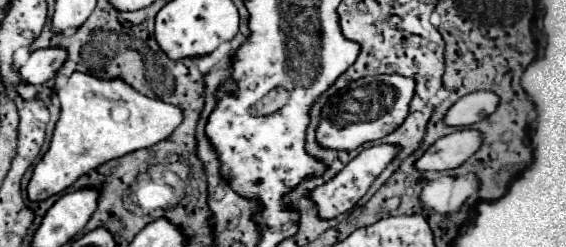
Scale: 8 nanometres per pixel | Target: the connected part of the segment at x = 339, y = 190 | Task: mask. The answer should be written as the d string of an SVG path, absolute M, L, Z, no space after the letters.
M381 144L381 146L365 148L341 172L337 172L329 182L325 182L323 186L313 188L309 192L309 200L315 204L317 216L321 220L331 220L331 218L337 218L337 216L345 214L347 210L351 210L357 204L357 200L369 190L373 180L381 174L381 170L395 158L395 154L397 154L397 146L393 146L393 144Z

